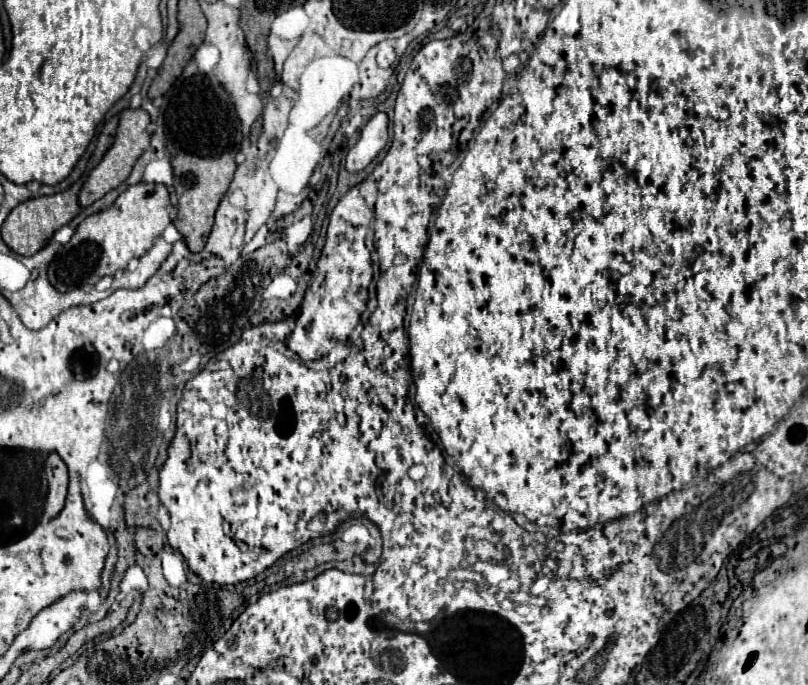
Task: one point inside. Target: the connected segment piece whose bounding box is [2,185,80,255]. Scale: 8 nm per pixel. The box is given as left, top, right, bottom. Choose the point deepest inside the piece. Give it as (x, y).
(29, 226)

